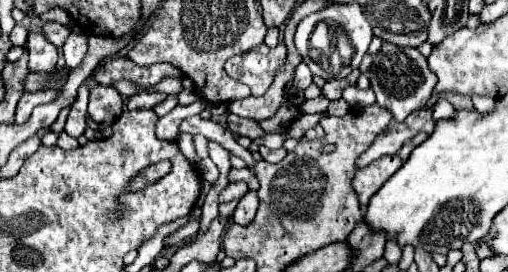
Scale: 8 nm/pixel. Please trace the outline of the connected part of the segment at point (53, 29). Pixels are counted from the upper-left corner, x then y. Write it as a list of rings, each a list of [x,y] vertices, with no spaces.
[[[48,22],[42,32],[46,32],[46,38],[50,38],[52,44],[58,44],[58,50],[62,48],[62,42],[66,42],[66,38],[70,36],[70,30],[68,26],[62,26],[58,22]]]

